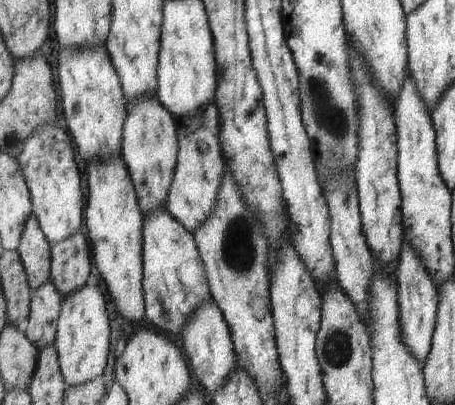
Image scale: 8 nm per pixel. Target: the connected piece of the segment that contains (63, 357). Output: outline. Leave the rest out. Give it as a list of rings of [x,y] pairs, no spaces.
[[[87,284],[76,293],[63,297],[57,340],[53,345],[58,351],[61,369],[68,386],[85,385],[104,377],[112,340],[110,328],[112,326],[108,316],[108,296],[104,296],[100,284]]]

